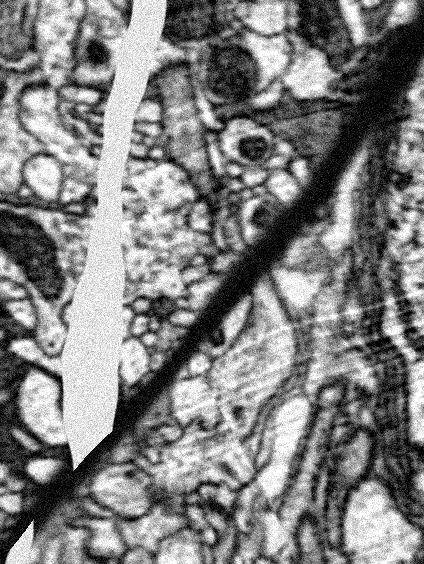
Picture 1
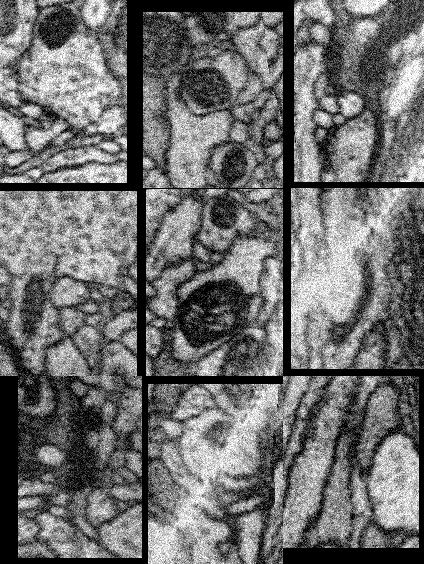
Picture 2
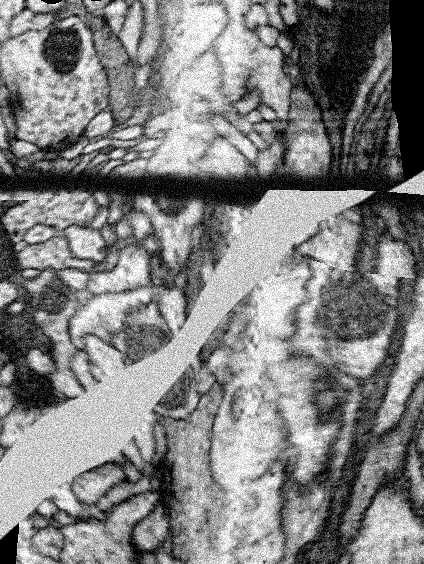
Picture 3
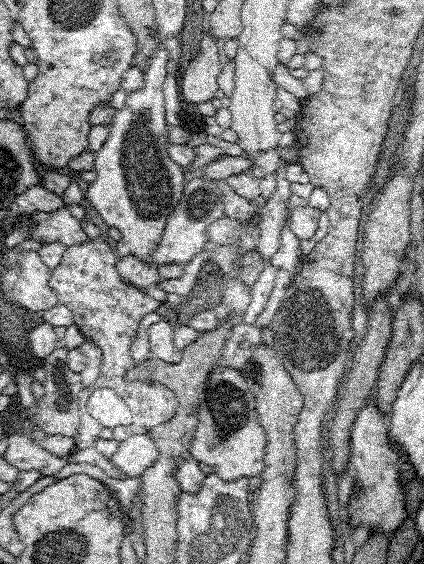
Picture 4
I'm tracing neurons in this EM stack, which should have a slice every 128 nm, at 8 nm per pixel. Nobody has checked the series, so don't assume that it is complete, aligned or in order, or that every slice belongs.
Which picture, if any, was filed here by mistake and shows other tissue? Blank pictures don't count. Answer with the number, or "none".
none

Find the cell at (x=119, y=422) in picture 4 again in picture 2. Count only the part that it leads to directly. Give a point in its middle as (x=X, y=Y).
(x=68, y=371)

